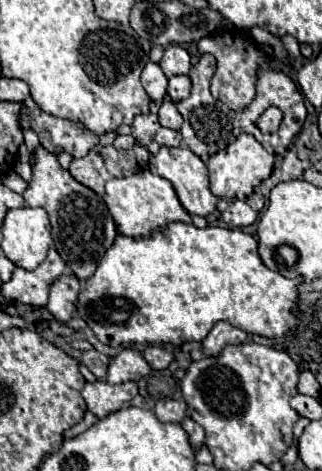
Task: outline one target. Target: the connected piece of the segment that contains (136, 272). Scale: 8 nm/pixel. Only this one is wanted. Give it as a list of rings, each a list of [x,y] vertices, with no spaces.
[[[171,222],[149,236],[129,238],[119,234],[99,260],[95,274],[83,282],[75,316],[87,322],[99,342],[113,348],[121,344],[173,344],[179,348],[191,340],[205,340],[209,330],[221,320],[247,334],[275,338],[295,326],[293,306],[297,304],[299,284],[299,278],[283,278],[259,260],[257,240],[251,234],[237,228],[195,228],[193,224]]]

